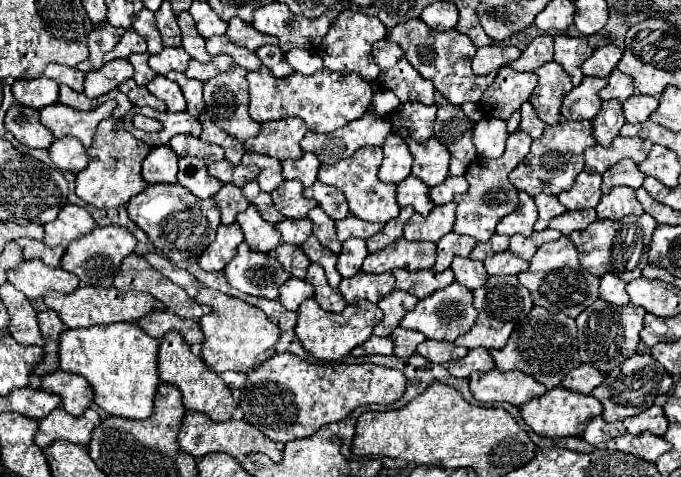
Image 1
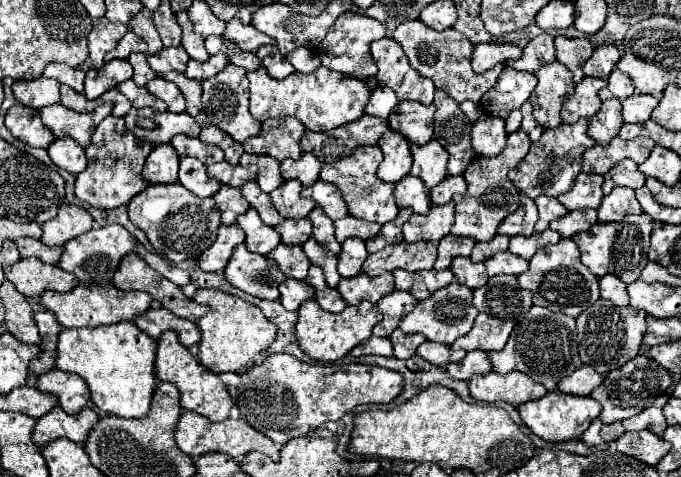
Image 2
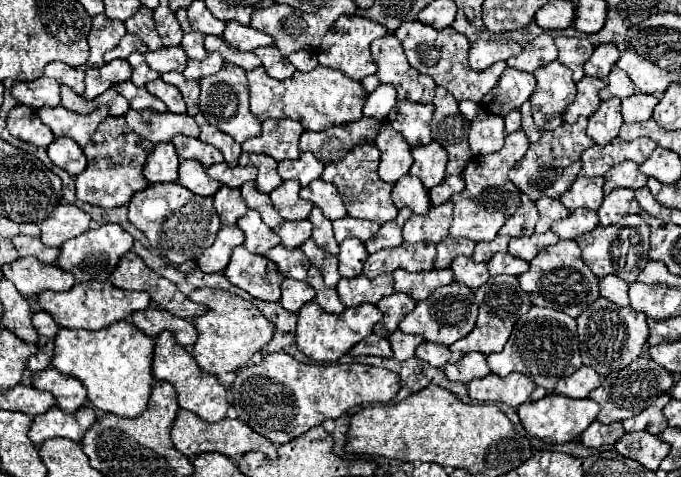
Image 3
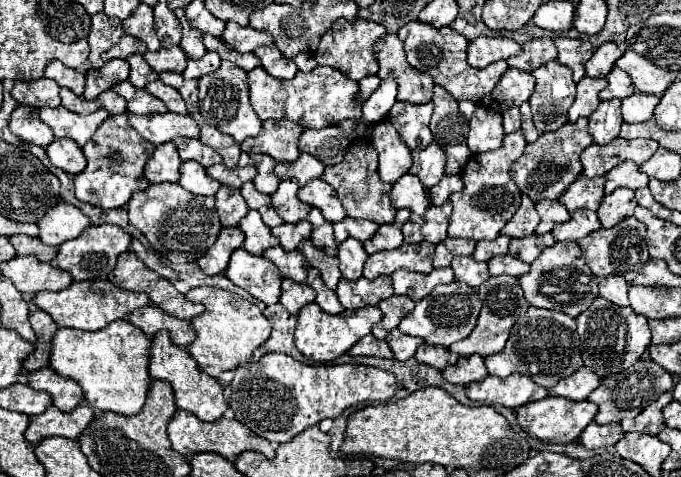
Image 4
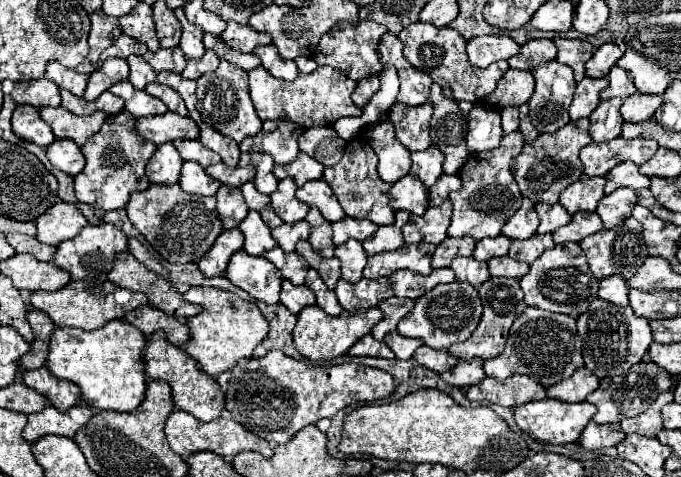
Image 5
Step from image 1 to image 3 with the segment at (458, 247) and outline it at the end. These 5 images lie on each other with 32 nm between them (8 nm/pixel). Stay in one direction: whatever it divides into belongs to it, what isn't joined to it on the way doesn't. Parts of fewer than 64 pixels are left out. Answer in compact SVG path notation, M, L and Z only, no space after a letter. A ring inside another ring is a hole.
M448 236L446 240L442 240L442 242L436 246L438 254L436 254L436 258L434 258L434 268L448 268L450 262L452 262L456 256L460 256L460 254L472 256L474 246L476 246L476 242L472 242L472 240Z

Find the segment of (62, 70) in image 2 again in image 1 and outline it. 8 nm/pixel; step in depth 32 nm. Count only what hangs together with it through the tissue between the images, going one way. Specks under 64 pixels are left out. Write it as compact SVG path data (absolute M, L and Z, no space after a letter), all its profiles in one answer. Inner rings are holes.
M48 64L44 70L46 78L56 80L58 84L66 84L76 92L84 90L84 72L70 68L70 66L62 66L62 64Z

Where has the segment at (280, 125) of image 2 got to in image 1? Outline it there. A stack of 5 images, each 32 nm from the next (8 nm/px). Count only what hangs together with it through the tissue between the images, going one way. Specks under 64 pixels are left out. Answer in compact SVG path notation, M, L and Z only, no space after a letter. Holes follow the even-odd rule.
M282 118L282 120L268 120L262 124L262 130L256 138L244 142L246 152L266 154L276 160L298 160L304 152L300 150L300 140L306 134L306 124L298 118Z

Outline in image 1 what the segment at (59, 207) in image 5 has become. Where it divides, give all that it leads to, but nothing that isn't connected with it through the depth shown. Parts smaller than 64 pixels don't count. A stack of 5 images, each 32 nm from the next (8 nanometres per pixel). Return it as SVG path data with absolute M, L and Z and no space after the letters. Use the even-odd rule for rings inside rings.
M66 204L66 208L62 208L56 216L56 220L48 222L44 226L44 240L48 246L64 246L64 242L76 240L80 236L84 236L86 232L92 232L96 226L94 218L88 214L86 208L74 206L74 204Z

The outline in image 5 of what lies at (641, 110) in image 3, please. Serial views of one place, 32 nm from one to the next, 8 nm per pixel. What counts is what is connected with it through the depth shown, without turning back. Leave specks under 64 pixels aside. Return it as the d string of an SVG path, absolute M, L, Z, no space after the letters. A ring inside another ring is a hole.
M632 94L630 98L624 100L622 104L622 116L626 122L644 122L650 120L656 112L656 108L660 106L662 96L650 96L650 94Z

